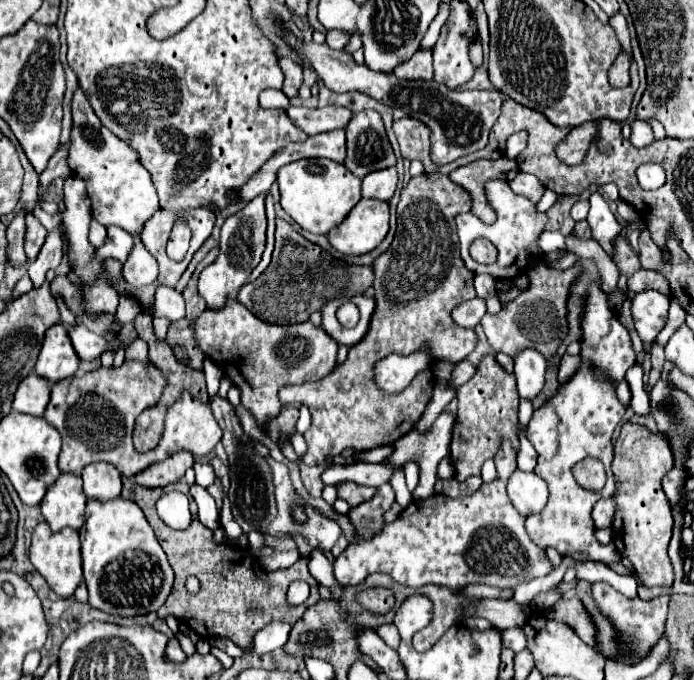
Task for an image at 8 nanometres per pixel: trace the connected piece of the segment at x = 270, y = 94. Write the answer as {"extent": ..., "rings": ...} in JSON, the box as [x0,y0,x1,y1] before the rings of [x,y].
{"extent":[260,90,290,110],"rings":[[[264,90],[260,92],[260,106],[262,108],[278,108],[278,110],[286,110],[290,106],[288,98],[282,94],[282,90]]]}

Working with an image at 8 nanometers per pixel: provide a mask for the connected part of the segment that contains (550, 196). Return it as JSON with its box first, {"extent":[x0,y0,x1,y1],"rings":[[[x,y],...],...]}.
{"extent":[536,188,557,212],"rings":[[[546,188],[541,200],[536,205],[536,211],[546,212],[557,201],[557,197],[556,192]]]}

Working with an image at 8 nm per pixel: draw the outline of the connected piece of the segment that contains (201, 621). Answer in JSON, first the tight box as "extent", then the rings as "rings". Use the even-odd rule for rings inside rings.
{"extent":[148,490,320,648],"rings":[[[182,490],[190,498],[190,512],[192,522],[186,530],[174,530],[166,526],[164,522],[150,520],[148,524],[154,528],[156,538],[160,540],[160,546],[164,548],[170,566],[176,572],[174,588],[168,596],[168,600],[158,610],[160,618],[166,618],[168,614],[174,614],[182,624],[190,626],[200,638],[210,640],[216,636],[230,638],[234,644],[248,648],[252,642],[252,636],[258,628],[266,626],[272,620],[282,620],[288,624],[294,624],[308,606],[316,604],[320,600],[318,594],[318,582],[312,578],[308,570],[308,556],[302,556],[294,566],[278,572],[268,572],[262,568],[256,556],[250,554],[246,548],[236,548],[230,544],[216,544],[214,532],[198,522],[198,506],[194,498],[188,494],[188,490]],[[188,576],[196,576],[202,584],[202,590],[196,596],[190,596],[184,588],[184,580]],[[292,580],[306,580],[310,584],[310,598],[308,602],[300,606],[288,606],[286,604],[286,588]]]}

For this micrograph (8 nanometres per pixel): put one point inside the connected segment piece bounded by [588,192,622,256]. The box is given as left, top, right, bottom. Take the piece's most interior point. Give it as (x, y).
(605, 228)

